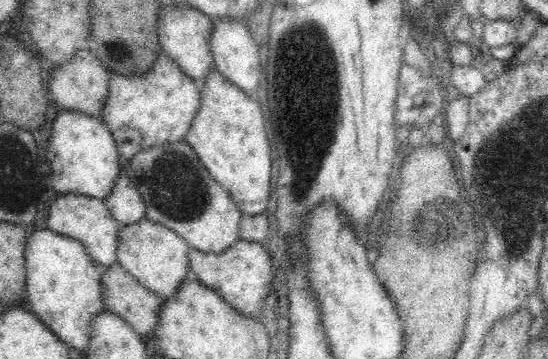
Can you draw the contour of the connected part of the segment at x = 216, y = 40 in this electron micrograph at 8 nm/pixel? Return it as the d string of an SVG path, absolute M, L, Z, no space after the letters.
M222 19L219 23L214 23L211 51L217 71L242 92L254 97L254 90L258 88L260 80L260 52L258 42L254 40L254 34L246 28L246 24L238 19Z

